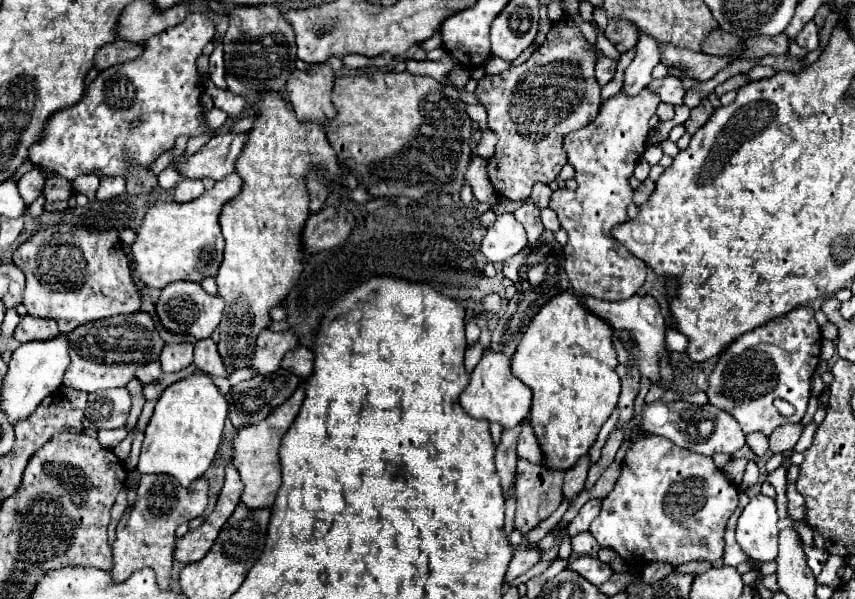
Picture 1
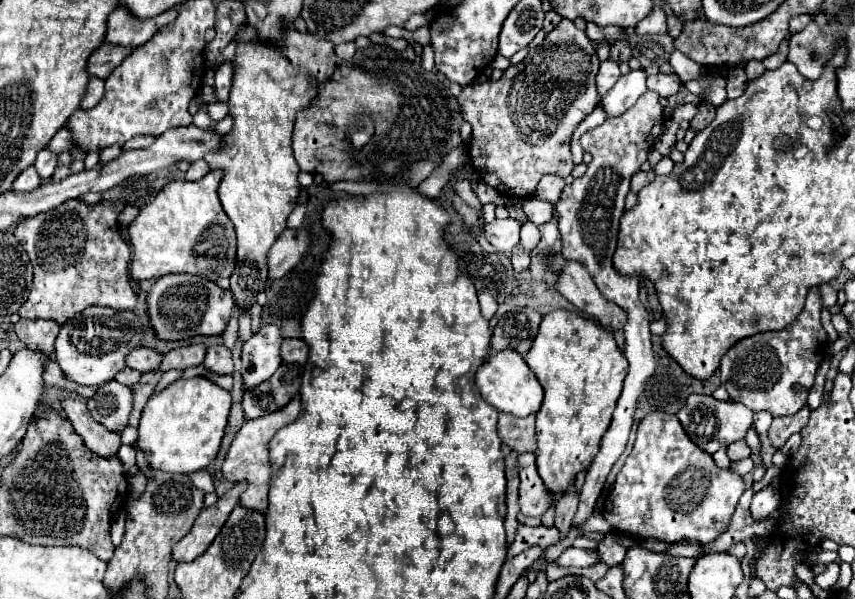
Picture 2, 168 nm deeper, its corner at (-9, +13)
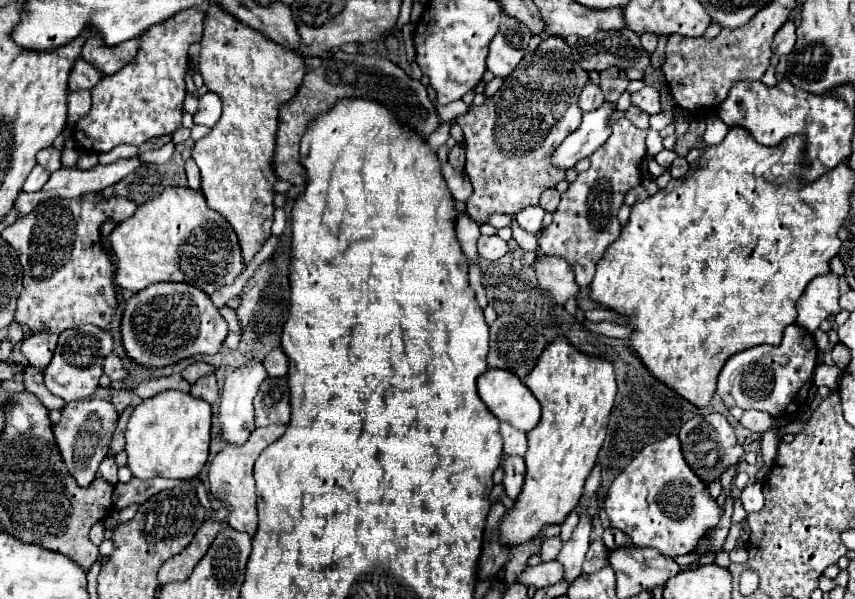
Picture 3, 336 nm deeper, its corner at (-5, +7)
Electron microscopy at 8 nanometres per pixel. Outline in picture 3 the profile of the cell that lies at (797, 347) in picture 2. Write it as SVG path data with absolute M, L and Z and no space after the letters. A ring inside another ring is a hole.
M789 325L781 345L757 345L733 355L719 373L717 395L729 409L731 405L737 405L743 411L757 409L771 417L791 417L807 401L813 371L817 367L817 353L811 333L807 333L801 325Z

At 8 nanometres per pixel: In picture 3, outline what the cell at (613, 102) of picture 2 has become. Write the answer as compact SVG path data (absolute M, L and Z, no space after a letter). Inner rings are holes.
M603 101L601 107L583 113L581 127L561 143L561 149L553 155L553 163L563 169L571 169L579 159L589 157L607 141L613 127L613 123L609 123L613 113L617 113L617 105L611 101Z

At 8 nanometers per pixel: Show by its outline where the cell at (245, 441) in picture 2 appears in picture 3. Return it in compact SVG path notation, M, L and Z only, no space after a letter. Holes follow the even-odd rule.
M287 425L257 427L243 445L225 445L209 465L207 475L209 475L209 483L211 483L211 495L229 505L231 515L229 515L227 523L237 531L247 531L249 535L255 535L255 531L257 531L257 495L255 495L253 463L267 445L271 445L275 439L279 439L285 433L285 429L287 429Z

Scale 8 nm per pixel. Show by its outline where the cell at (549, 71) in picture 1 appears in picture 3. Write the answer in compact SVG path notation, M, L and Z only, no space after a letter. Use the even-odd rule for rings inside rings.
M547 37L535 51L529 51L513 73L503 81L501 89L485 99L481 105L471 103L469 111L455 119L465 133L465 173L473 185L473 195L465 205L465 213L477 221L485 223L487 215L497 211L505 215L515 215L527 205L537 205L539 195L545 187L555 187L565 179L567 169L553 165L551 157L555 149L563 143L567 135L577 131L583 119L583 111L577 105L581 89L589 83L589 73L577 65L573 59L573 49L563 37Z

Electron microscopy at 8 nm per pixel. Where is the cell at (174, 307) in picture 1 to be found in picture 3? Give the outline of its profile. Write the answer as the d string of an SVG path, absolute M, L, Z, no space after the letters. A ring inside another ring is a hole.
M157 283L135 293L123 313L123 345L131 359L147 367L163 367L177 363L195 353L215 355L229 329L219 309L207 293L185 283Z

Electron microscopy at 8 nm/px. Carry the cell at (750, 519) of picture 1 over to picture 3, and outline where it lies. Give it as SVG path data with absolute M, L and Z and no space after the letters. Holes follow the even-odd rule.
M751 483L741 493L741 503L747 513L757 513L763 509L763 491L761 483Z

